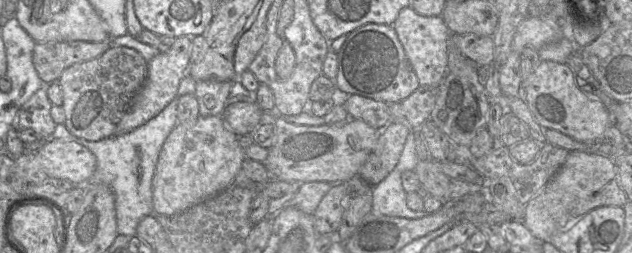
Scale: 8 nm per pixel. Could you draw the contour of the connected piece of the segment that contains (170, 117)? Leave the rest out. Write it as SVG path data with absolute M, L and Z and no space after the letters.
M186 74L179 85L177 96L154 118L135 130L100 141L88 141L71 134L64 124L57 124L52 139L74 141L88 148L97 159L93 176L84 185L103 184L115 195L118 235L136 236L140 221L154 214L153 177L164 142L178 123L179 99L185 94L195 94L197 81Z

